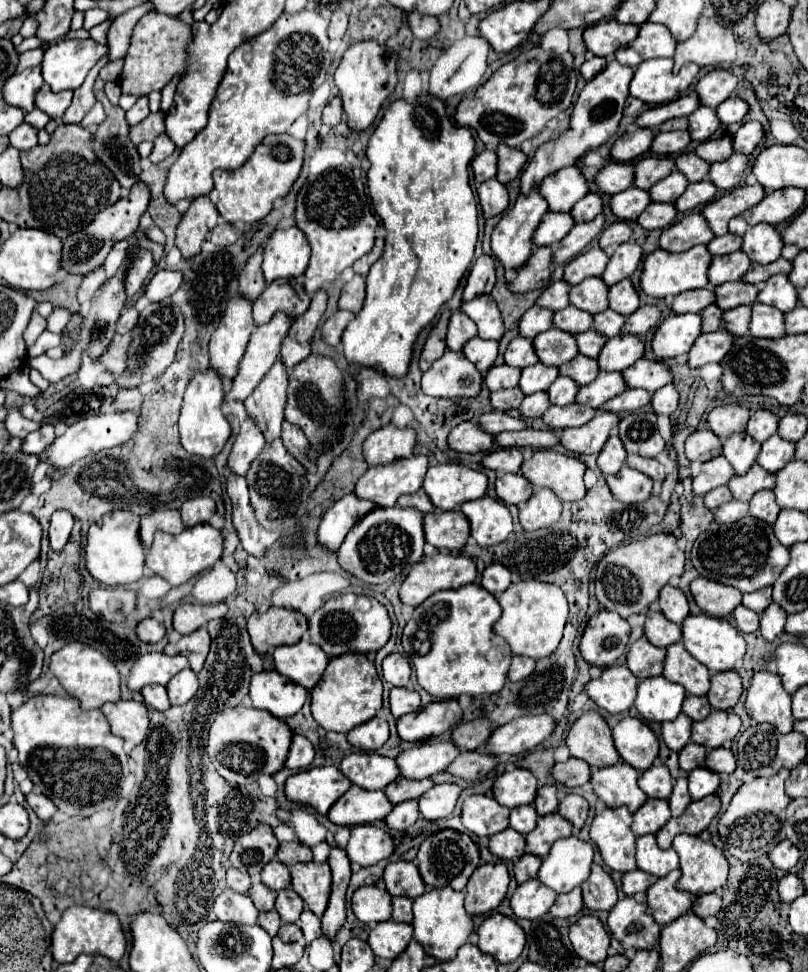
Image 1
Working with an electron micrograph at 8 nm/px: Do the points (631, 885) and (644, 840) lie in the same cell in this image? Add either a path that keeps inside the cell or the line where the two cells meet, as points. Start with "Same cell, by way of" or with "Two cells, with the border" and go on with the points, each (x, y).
Two cells, with the border (638, 868), (641, 869), (641, 871), (646, 871), (647, 873), (650, 873), (651, 875), (654, 875), (658, 878)

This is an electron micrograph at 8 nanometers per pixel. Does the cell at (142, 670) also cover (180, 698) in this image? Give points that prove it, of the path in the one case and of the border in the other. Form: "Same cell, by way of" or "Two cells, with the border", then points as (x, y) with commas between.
Two cells, with the border (166, 686), (169, 684), (169, 681), (172, 680), (174, 676), (176, 676), (177, 673), (180, 673), (183, 669), (186, 669), (188, 666)

